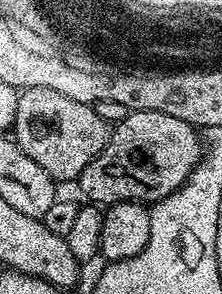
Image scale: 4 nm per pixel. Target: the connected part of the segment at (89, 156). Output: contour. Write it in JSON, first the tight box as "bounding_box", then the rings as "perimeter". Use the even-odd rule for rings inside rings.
{"bounding_box":[16,88,109,182],"perimeter":[[[26,88],[17,95],[16,144],[57,182],[71,176],[73,179],[74,174],[79,174],[86,165],[94,162],[94,158],[102,154],[109,135],[109,121],[98,118],[91,104],[74,102],[74,98],[66,98],[66,94],[58,94],[53,88]]]}

